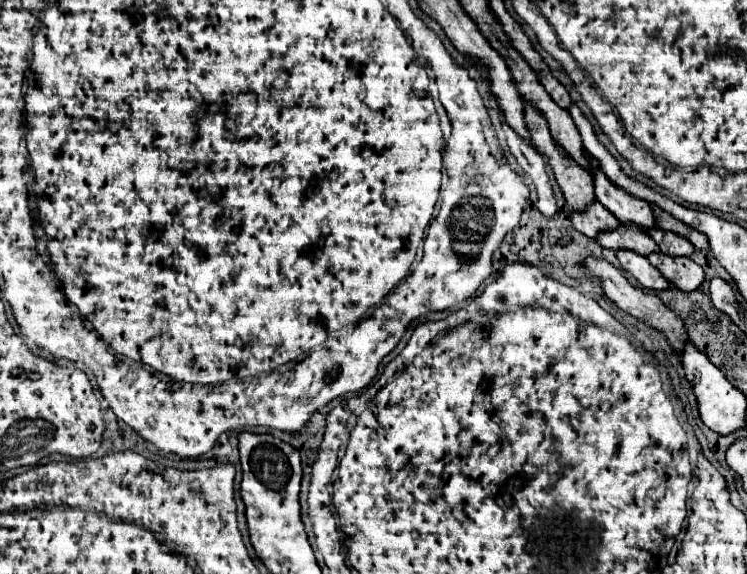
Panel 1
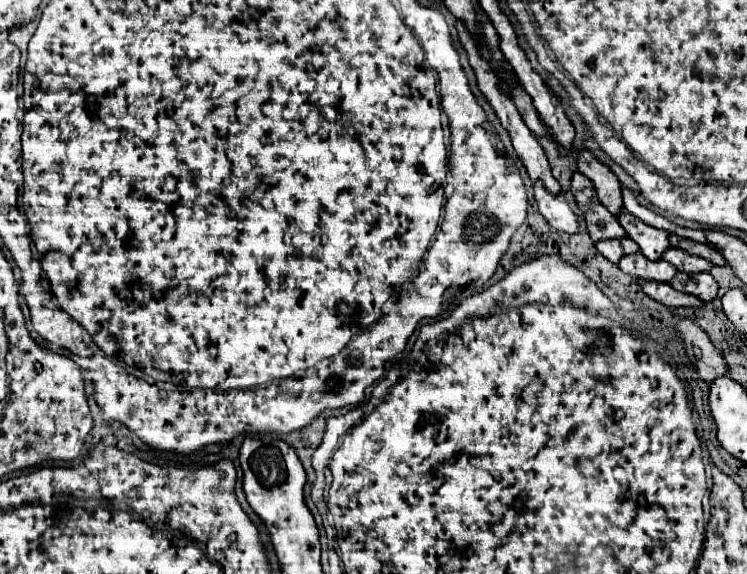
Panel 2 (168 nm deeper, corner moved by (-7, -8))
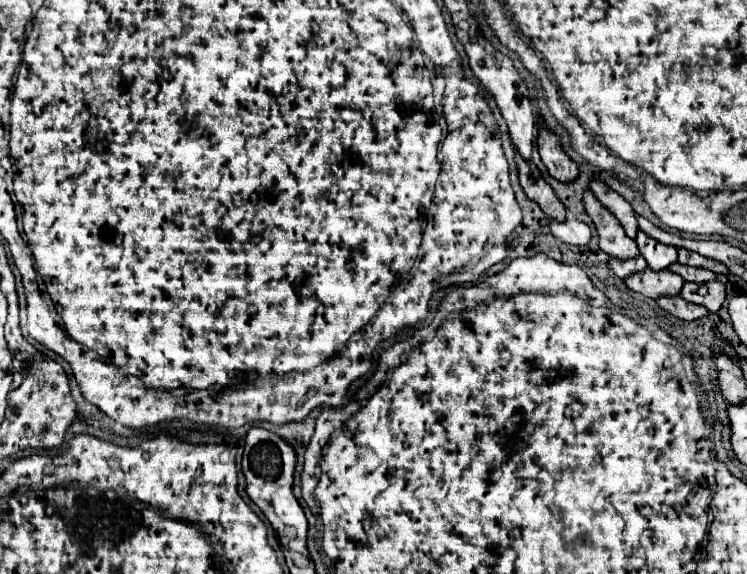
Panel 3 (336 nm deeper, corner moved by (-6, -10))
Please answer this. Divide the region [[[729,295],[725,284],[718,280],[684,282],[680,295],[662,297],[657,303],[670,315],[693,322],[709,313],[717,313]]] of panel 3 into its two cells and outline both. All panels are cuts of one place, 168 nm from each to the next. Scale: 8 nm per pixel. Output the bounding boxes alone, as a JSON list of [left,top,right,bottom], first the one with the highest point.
[[680,280,729,313],[657,295,709,322]]

